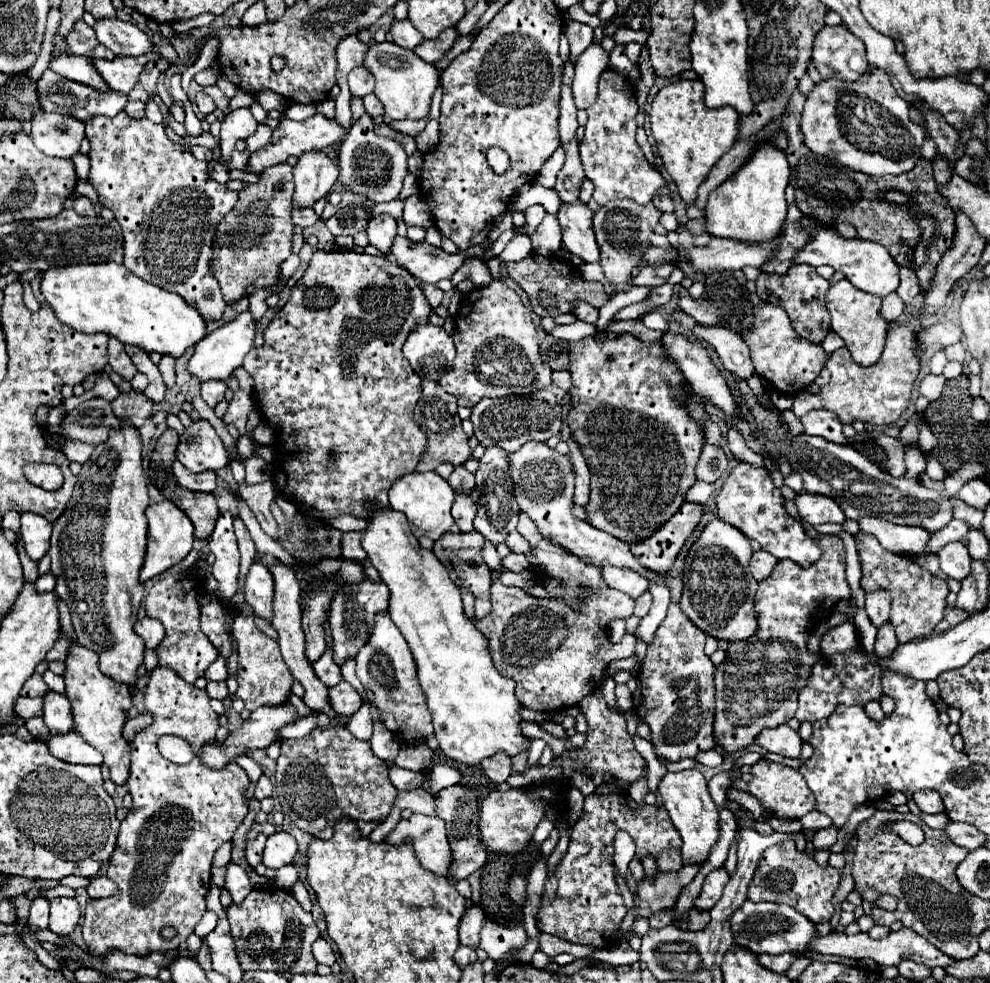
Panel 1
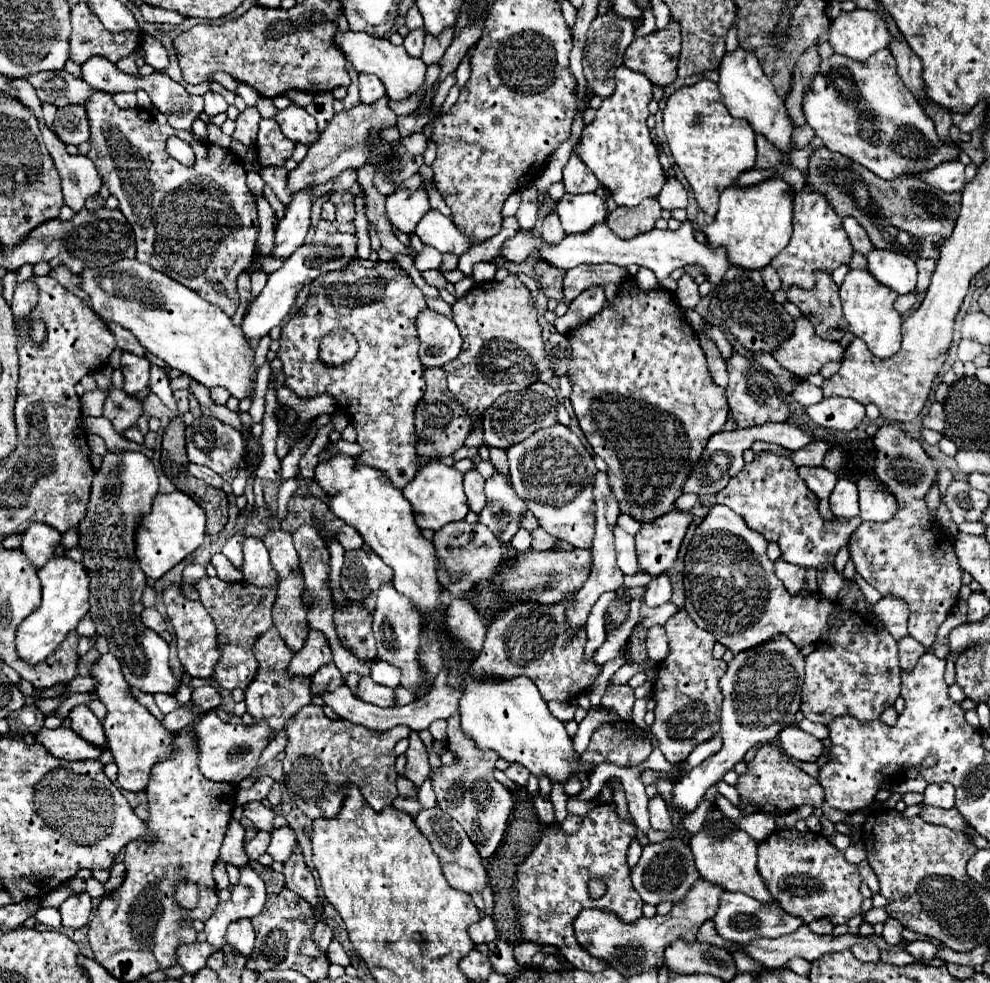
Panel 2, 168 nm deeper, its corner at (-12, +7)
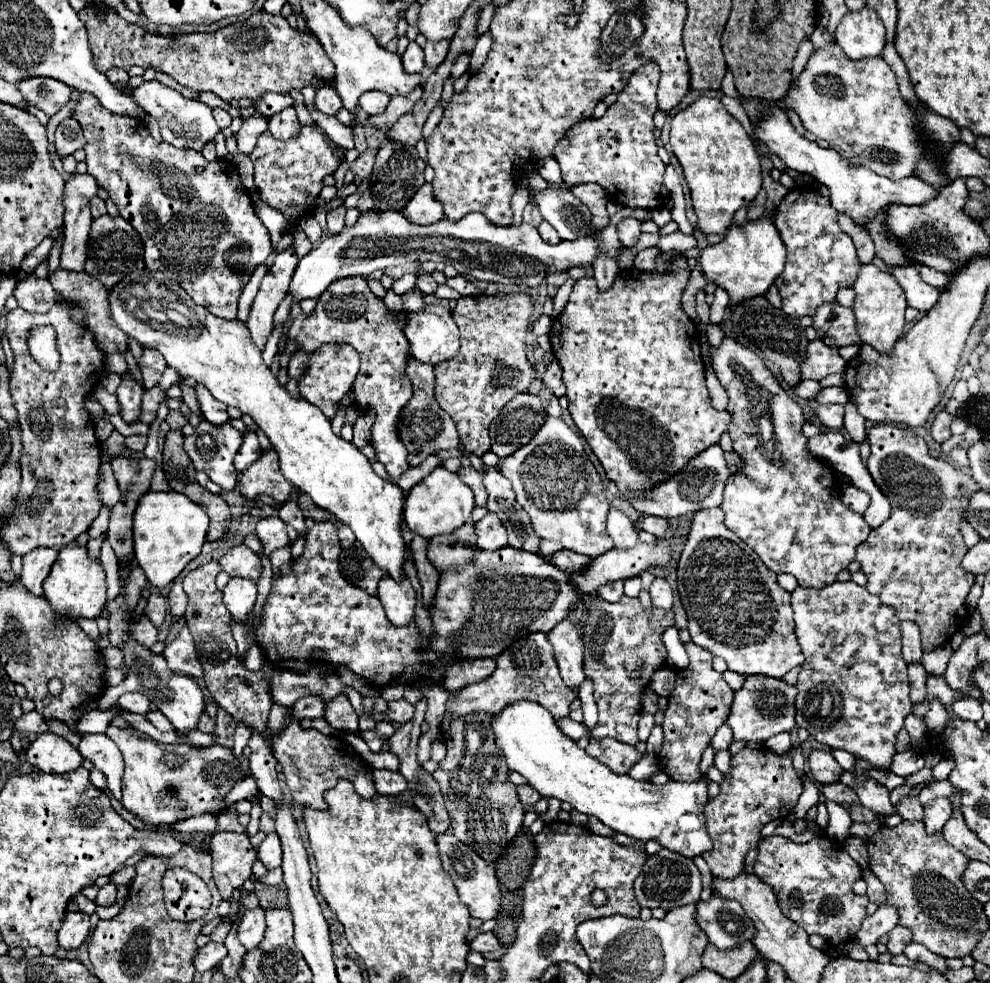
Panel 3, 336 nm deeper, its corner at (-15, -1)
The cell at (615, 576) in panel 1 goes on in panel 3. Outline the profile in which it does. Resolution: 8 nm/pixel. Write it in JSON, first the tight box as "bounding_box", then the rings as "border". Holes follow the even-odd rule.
{"bounding_box":[608,508,638,548],"border":[[[610,508],[608,512],[608,534],[612,536],[614,546],[632,548],[638,544],[638,534],[632,526],[632,520],[616,508]]]}

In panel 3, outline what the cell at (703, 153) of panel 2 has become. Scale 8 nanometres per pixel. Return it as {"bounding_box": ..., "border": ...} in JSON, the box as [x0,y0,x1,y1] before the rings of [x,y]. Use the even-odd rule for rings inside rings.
{"bounding_box":[670,96,762,234],"border":[[[700,96],[696,102],[692,102],[688,108],[680,110],[670,124],[670,146],[674,156],[678,158],[684,178],[690,186],[692,194],[692,206],[698,216],[698,228],[706,234],[724,234],[734,218],[734,212],[742,206],[746,206],[762,188],[762,172],[760,172],[760,156],[742,128],[742,124],[726,112],[724,104],[718,98]]]}

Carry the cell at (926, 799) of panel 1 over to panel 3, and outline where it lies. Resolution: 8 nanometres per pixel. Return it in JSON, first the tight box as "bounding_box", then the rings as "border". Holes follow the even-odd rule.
{"bounding_box":[924,798,952,832],"border":[[[936,798],[936,800],[928,802],[924,806],[924,810],[926,810],[924,824],[926,824],[928,832],[942,830],[942,826],[948,822],[948,818],[952,814],[952,800],[948,800],[948,798]]]}

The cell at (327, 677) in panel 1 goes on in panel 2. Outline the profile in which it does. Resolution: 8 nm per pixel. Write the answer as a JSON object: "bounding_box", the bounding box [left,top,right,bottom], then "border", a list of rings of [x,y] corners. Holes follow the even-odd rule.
{"bounding_box":[311,662,343,696],"border":[[[329,662],[323,668],[319,668],[317,674],[311,678],[311,694],[323,696],[325,692],[333,692],[333,688],[339,688],[341,684],[343,684],[341,672],[333,662]]]}

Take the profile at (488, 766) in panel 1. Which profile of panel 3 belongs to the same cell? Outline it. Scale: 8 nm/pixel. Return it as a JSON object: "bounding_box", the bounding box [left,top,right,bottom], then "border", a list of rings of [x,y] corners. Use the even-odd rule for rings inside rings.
{"bounding_box":[518,784,542,804],"border":[[[520,784],[518,786],[518,796],[520,796],[522,804],[536,804],[542,798],[530,784]]]}

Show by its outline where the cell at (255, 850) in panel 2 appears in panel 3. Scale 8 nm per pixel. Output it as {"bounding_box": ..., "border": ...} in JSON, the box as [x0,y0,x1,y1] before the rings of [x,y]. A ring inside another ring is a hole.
{"bounding_box":[210,832,258,900],"border":[[[216,832],[210,840],[210,852],[214,858],[214,882],[220,896],[228,900],[232,892],[242,888],[242,882],[252,876],[252,866],[258,860],[256,848],[244,832]]]}

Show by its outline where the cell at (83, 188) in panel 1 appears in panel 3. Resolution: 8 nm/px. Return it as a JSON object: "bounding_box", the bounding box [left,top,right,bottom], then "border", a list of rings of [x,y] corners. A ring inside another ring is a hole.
{"bounding_box":[60,172,98,272],"border":[[[72,172],[64,186],[64,244],[60,268],[82,272],[86,260],[86,240],[92,224],[90,200],[96,196],[98,184],[90,174]]]}

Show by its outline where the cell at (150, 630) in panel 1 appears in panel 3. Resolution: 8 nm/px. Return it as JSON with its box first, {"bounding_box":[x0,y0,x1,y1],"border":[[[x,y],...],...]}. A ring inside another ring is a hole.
{"bounding_box":[132,616,158,646],"border":[[[142,616],[142,618],[132,626],[132,634],[136,636],[136,640],[140,640],[140,644],[150,644],[150,646],[154,646],[156,640],[158,640],[158,630],[156,630],[156,626],[154,626],[146,616]]]}

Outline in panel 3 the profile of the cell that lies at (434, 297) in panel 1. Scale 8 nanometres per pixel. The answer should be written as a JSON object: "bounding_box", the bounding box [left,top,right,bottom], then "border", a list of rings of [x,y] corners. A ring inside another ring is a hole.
{"bounding_box":[416,274,438,294],"border":[[[420,274],[420,276],[418,276],[416,286],[420,288],[420,292],[422,292],[422,294],[434,294],[434,292],[436,292],[436,288],[438,288],[438,284],[434,282],[434,278],[432,278],[430,274]]]}

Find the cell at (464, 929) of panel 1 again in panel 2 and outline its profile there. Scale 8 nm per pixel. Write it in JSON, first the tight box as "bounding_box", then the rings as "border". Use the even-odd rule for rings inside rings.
{"bounding_box":[469,916,497,944],"border":[[[483,916],[479,922],[475,922],[471,928],[469,928],[469,936],[475,944],[489,944],[497,938],[497,932],[495,932],[495,922],[491,916]]]}

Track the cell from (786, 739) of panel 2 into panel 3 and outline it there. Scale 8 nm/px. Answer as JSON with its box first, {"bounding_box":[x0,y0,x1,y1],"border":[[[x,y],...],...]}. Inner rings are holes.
{"bounding_box":[808,750,842,784],"border":[[[812,750],[808,756],[808,768],[810,768],[814,780],[820,784],[836,782],[840,772],[842,772],[840,764],[826,750]]]}

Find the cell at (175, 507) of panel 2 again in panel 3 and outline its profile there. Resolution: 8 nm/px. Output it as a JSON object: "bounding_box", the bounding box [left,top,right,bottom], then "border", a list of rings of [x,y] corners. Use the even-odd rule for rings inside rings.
{"bounding_box":[134,492,208,588],"border":[[[148,492],[140,498],[134,512],[134,558],[144,570],[148,582],[156,588],[166,588],[184,566],[194,560],[204,542],[208,530],[206,512],[184,494],[178,492]]]}

